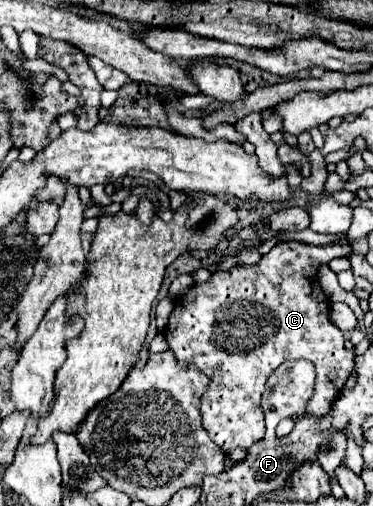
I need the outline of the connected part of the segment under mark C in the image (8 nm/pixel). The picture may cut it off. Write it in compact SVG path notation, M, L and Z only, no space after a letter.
M278 242L266 256L262 256L260 264L218 270L208 282L194 284L186 292L186 298L176 298L170 322L166 326L166 340L178 364L196 366L208 376L210 384L202 396L202 424L224 452L234 448L250 448L264 438L266 426L260 396L270 372L274 372L282 362L304 358L316 366L316 386L314 396L310 396L306 404L306 416L320 418L322 414L328 414L334 398L338 392L342 392L354 368L354 354L346 350L342 330L330 322L330 300L322 294L310 270L320 270L322 264L328 264L336 256L348 256L350 252L352 248L348 244L310 246L302 242Z

